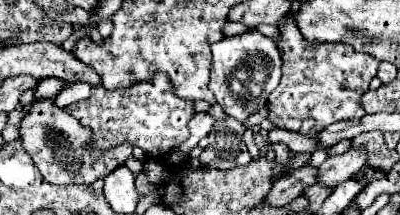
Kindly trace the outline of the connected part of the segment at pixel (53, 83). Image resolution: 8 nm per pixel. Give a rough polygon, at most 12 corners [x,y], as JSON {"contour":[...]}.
{"contour":[[59,78],[41,80],[35,88],[35,100],[51,98],[63,82]]}

